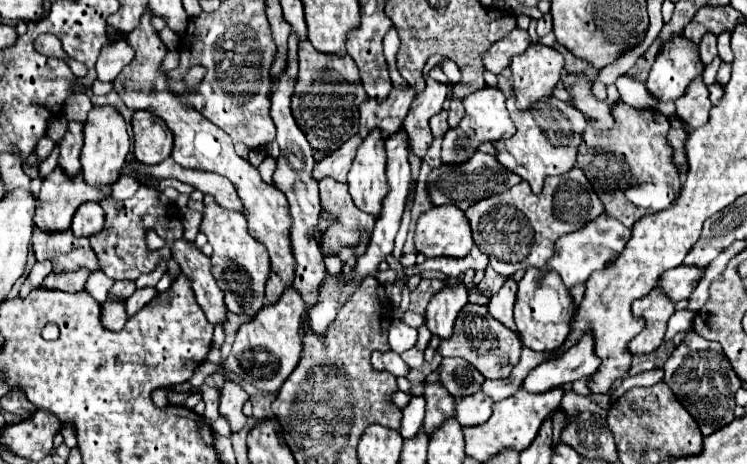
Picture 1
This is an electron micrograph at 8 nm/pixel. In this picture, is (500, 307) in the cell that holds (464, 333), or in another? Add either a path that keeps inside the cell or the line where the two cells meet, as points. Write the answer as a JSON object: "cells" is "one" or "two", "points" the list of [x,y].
{"cells":"two","points":[[488,305],[489,311],[495,319],[498,319],[507,327],[512,328],[513,331],[516,331]]}

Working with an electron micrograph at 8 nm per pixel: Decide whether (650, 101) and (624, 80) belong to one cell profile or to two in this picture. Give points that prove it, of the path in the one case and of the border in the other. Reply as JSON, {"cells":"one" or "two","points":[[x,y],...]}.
{"cells":"one","points":[[637,94]]}

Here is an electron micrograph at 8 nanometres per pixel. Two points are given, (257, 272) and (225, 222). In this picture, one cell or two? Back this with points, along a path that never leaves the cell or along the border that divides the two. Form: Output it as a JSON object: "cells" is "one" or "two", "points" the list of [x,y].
{"cells":"one","points":[[235,246]]}

